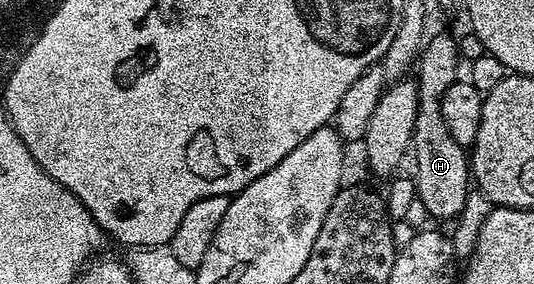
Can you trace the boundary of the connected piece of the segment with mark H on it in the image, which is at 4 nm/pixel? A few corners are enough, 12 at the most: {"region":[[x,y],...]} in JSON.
{"region":[[456,36],[417,60],[415,193],[435,219],[463,211],[469,155],[441,97],[460,78]]}

